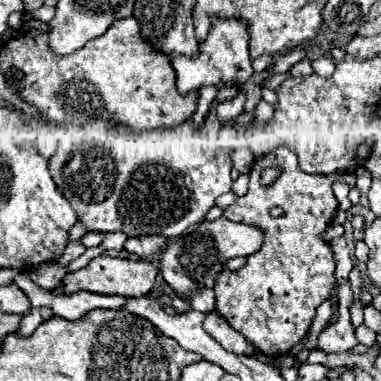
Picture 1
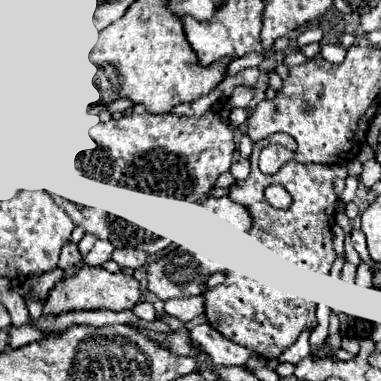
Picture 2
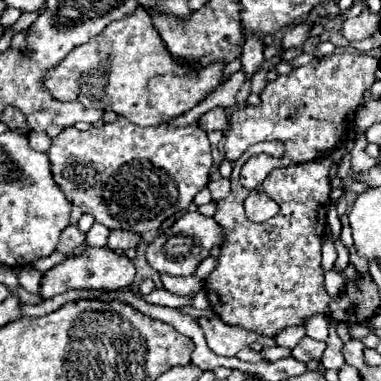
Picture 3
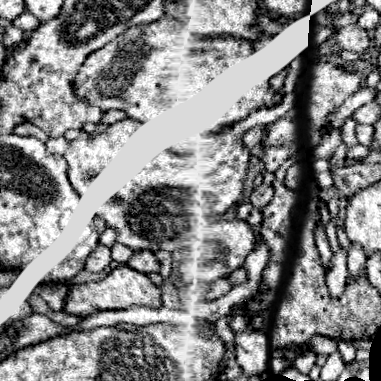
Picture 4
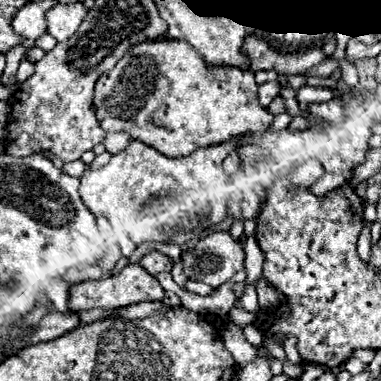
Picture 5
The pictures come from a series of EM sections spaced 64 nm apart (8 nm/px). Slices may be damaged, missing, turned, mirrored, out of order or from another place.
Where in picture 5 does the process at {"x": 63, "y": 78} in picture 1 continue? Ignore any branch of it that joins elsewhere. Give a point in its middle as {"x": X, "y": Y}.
{"x": 161, "y": 91}

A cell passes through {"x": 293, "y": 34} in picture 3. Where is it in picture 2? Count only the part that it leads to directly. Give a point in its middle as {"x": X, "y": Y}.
{"x": 313, "y": 34}

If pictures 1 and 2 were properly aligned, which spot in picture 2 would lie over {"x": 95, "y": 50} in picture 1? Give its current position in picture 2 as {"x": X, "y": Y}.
{"x": 111, "y": 32}

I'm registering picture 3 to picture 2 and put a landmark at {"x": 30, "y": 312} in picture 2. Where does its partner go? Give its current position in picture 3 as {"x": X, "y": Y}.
{"x": 30, "y": 290}

